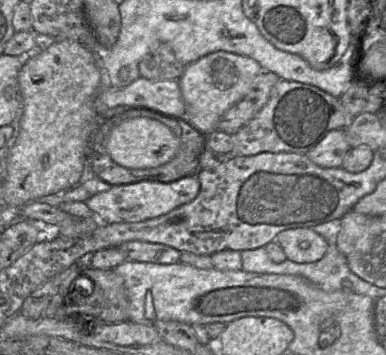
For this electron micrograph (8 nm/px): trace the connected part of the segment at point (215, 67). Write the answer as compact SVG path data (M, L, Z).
M227 51L209 53L186 65L178 79L185 104L182 120L204 135L217 130L221 116L233 104L244 99L254 78L262 70L261 65L254 59Z

